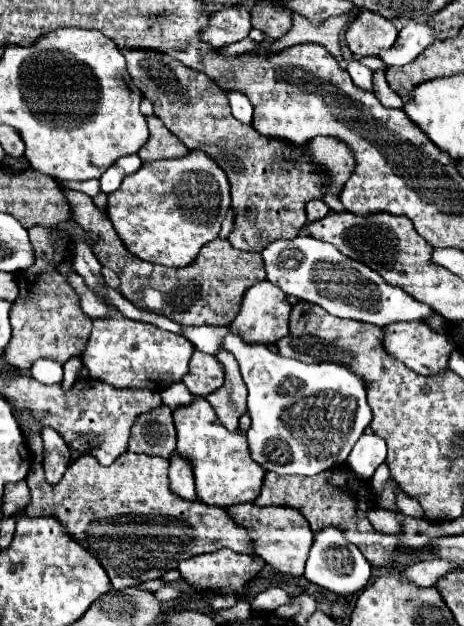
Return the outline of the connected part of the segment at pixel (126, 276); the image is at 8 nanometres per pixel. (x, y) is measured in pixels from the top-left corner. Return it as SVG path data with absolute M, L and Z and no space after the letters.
M64 188L64 194L70 202L72 218L86 230L86 234L94 240L92 250L102 266L110 268L120 278L120 290L126 300L130 300L134 306L142 308L144 304L136 304L136 296L142 288L156 288L164 296L164 308L162 316L170 318L176 324L182 326L202 326L202 324L214 324L214 326L230 326L236 314L240 312L240 302L244 292L254 286L258 280L264 280L264 266L262 256L258 252L244 252L236 250L228 240L216 238L212 244L206 244L196 258L192 266L184 268L164 268L160 264L144 262L136 256L132 256L122 240L118 238L112 222L108 216L92 202L90 196Z

